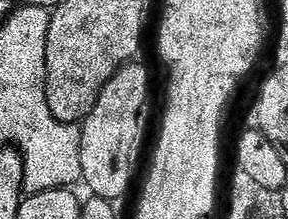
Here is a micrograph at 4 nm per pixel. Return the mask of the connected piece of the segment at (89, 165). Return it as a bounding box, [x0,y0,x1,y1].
[79,60,151,200]

